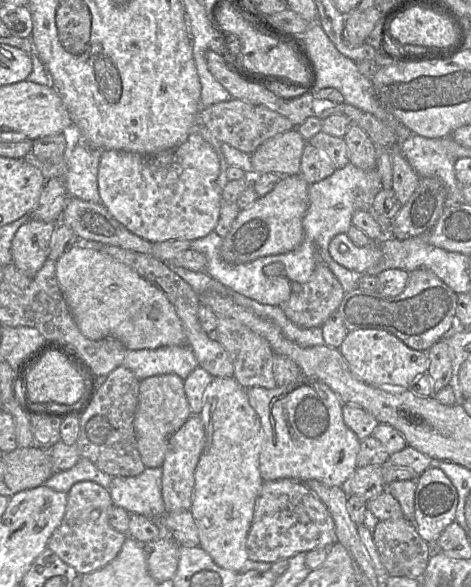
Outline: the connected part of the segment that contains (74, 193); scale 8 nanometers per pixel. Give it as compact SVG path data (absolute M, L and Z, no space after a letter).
M84 143L74 148L67 147L62 162L56 165L43 164L33 156L28 156L27 159L40 169L46 180L60 178L69 196L100 203L98 170L101 155L100 148Z

